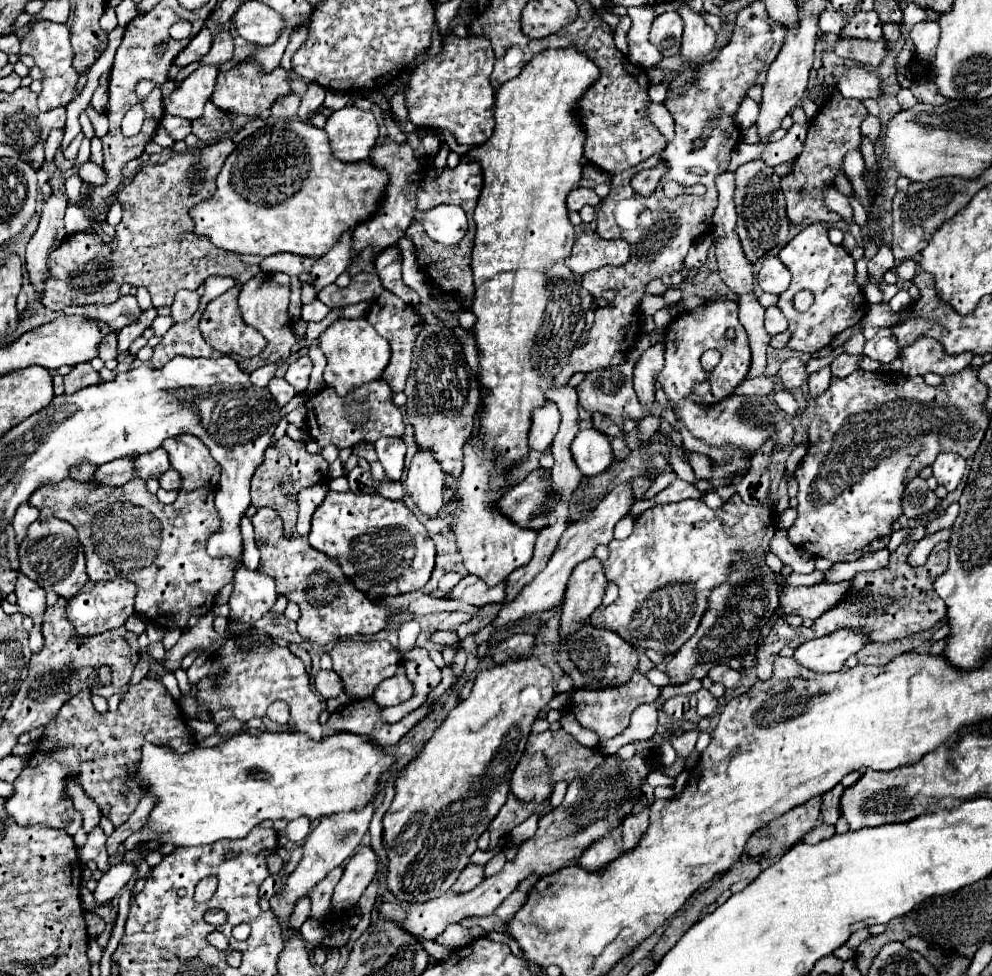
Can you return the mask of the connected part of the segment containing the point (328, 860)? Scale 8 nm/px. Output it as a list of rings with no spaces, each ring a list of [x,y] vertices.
[[[373,801],[367,803],[361,811],[349,811],[349,813],[335,813],[335,815],[329,815],[329,817],[323,817],[319,821],[319,825],[307,835],[305,839],[305,847],[303,847],[303,859],[299,861],[299,867],[289,875],[287,883],[285,883],[285,889],[281,893],[281,897],[271,897],[271,909],[273,913],[279,917],[279,919],[285,919],[293,913],[293,907],[295,903],[307,895],[313,885],[317,881],[321,881],[331,869],[335,869],[337,865],[345,863],[359,847],[363,835],[369,831],[369,823],[371,823],[371,817],[373,817],[373,811],[375,811],[375,805]]]

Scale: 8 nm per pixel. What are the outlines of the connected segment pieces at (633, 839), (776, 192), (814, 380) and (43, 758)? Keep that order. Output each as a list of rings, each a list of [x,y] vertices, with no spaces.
[[[645,805],[639,813],[631,813],[623,821],[623,851],[629,851],[637,845],[639,837],[647,831],[649,825],[649,805]]]
[[[749,161],[745,165],[741,165],[735,171],[735,205],[737,205],[737,235],[741,239],[745,257],[753,263],[759,257],[763,257],[769,249],[787,243],[787,233],[789,233],[789,219],[785,213],[785,197],[781,193],[779,187],[779,175],[773,175],[773,167],[765,165],[763,161]]]
[[[823,367],[815,373],[811,373],[809,375],[809,395],[811,397],[821,395],[829,387],[829,381],[831,381],[831,369],[829,367]]]
[[[141,679],[127,693],[123,693],[115,713],[95,711],[89,691],[83,689],[71,697],[61,707],[59,715],[47,725],[37,751],[29,757],[27,767],[13,783],[15,793],[5,801],[5,811],[23,827],[47,823],[47,827],[61,829],[63,817],[77,821],[77,811],[73,809],[71,799],[65,795],[63,779],[67,775],[81,775],[85,793],[99,805],[113,825],[119,827],[129,819],[143,797],[137,783],[129,785],[127,797],[119,793],[119,787],[129,777],[131,769],[135,771],[135,763],[141,759],[141,745],[145,741],[153,745],[169,745],[177,753],[187,753],[197,745],[185,725],[183,711],[161,681]]]

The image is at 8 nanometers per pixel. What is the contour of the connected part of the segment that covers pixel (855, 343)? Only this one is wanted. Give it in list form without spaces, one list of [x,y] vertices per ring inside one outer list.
[[[857,333],[845,343],[845,351],[851,351],[851,353],[855,351],[855,355],[859,355],[863,351],[863,345],[865,345],[865,337],[863,337],[863,333]]]

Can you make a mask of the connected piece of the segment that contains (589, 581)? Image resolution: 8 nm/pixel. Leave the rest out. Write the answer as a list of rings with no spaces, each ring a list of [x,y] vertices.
[[[589,557],[581,561],[567,583],[563,609],[561,609],[561,635],[567,637],[575,631],[585,617],[589,617],[603,599],[603,589],[607,579],[603,575],[601,561],[596,557]]]

